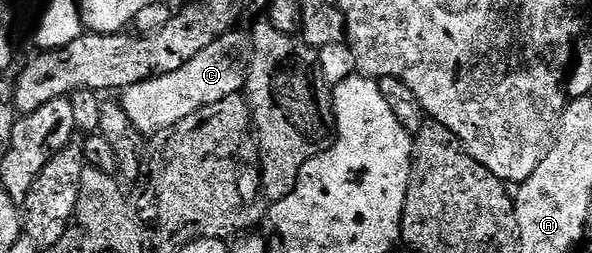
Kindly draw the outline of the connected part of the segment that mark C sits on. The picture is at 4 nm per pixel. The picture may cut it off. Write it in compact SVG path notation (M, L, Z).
M241 28L232 30L226 32L225 35L222 35L212 45L205 47L192 61L187 62L179 70L172 72L172 74L155 76L153 79L138 83L137 86L124 89L121 105L129 118L134 122L136 129L145 136L152 136L163 129L167 129L169 126L176 125L183 118L189 117L205 106L219 102L223 98L238 95L249 78L249 70L253 68L253 63L254 44L250 33L248 31L241 31Z

